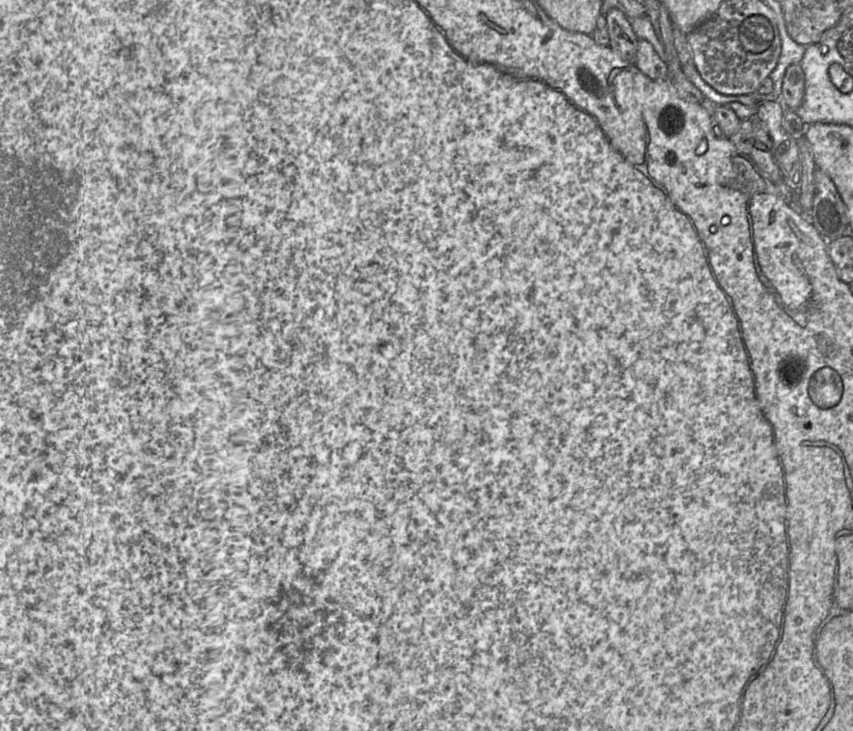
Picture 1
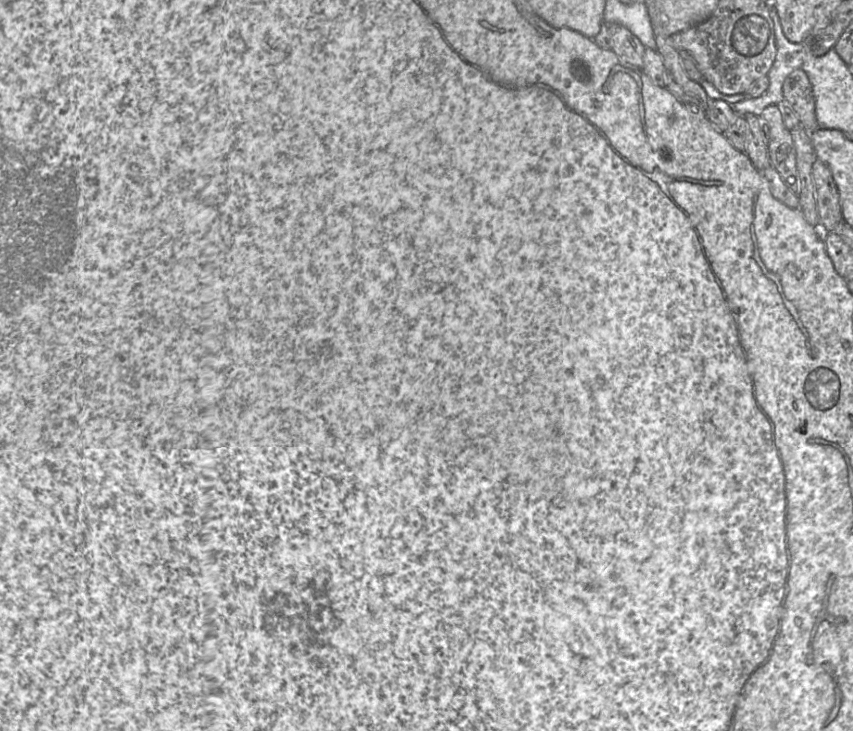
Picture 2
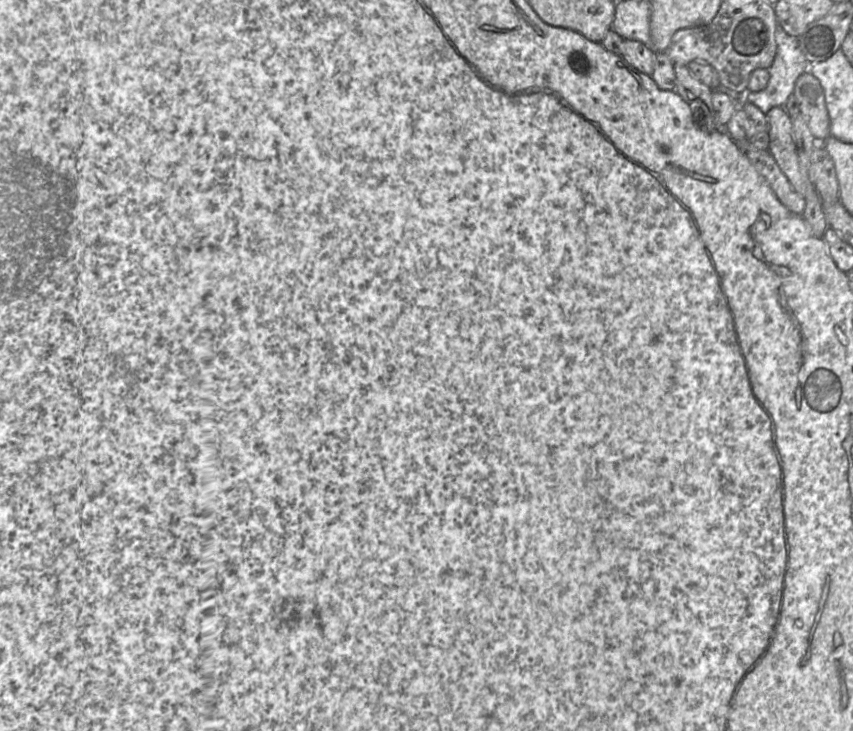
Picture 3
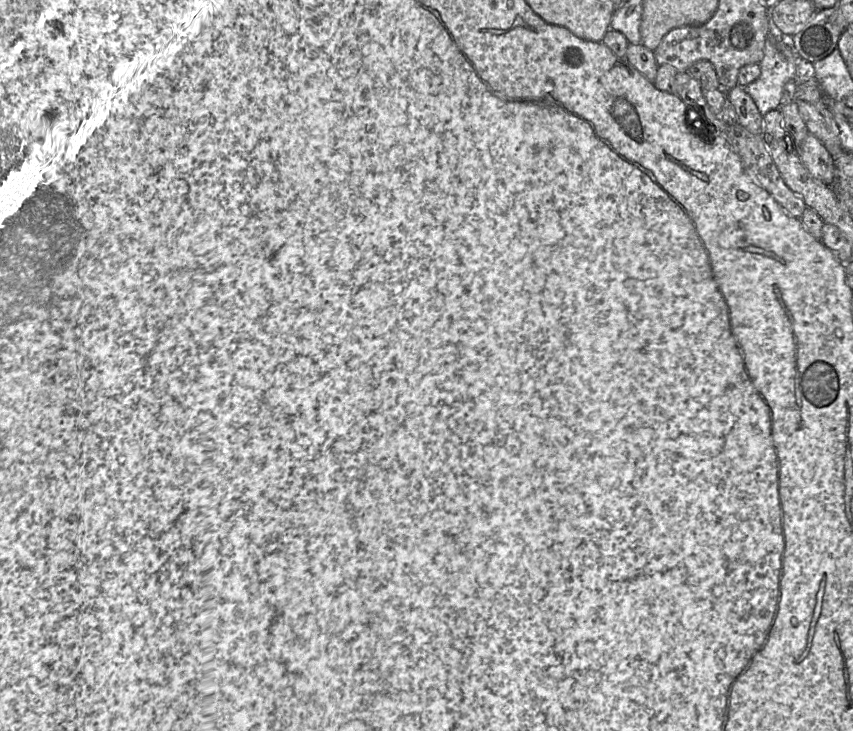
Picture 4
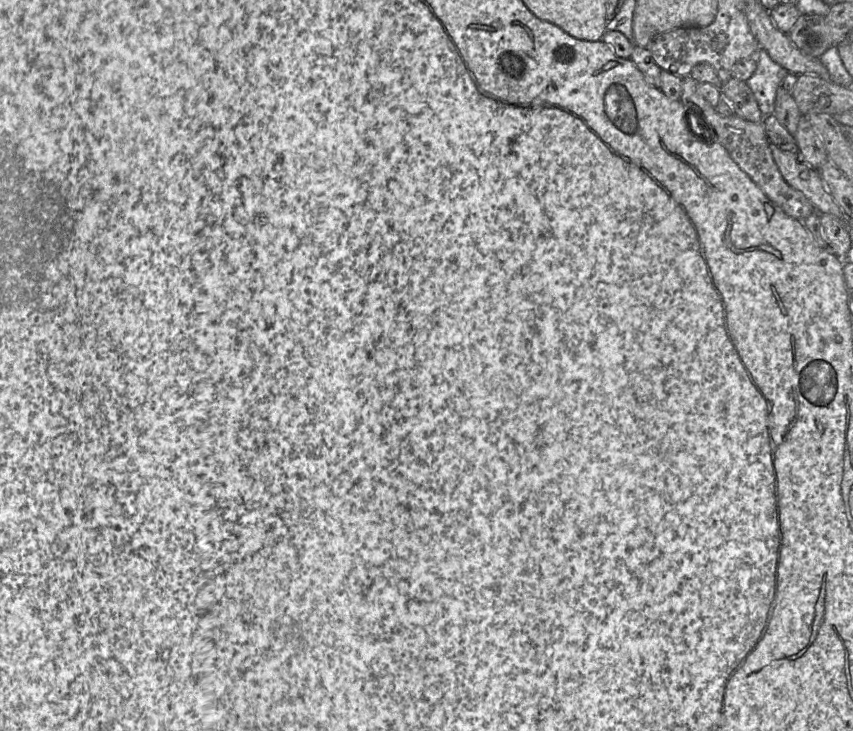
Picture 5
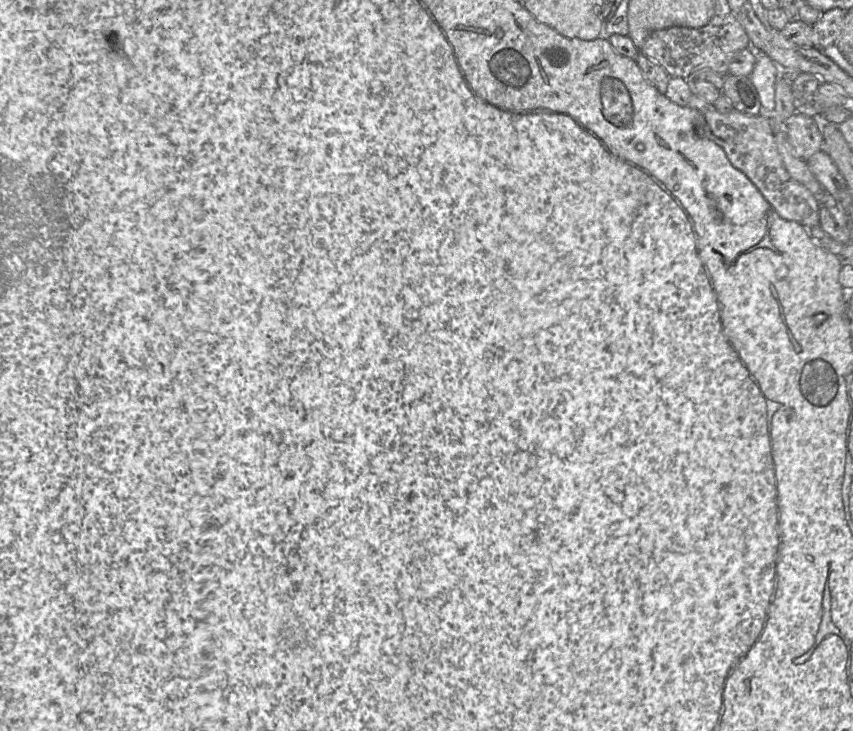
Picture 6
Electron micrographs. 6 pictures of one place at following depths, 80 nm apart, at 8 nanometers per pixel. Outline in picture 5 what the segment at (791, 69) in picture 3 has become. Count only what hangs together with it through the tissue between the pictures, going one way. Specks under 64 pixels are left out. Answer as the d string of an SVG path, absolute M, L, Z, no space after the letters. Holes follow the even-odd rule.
M759 50L757 68L746 82L764 117L774 114L778 88L788 73L788 70L770 58L766 50Z

